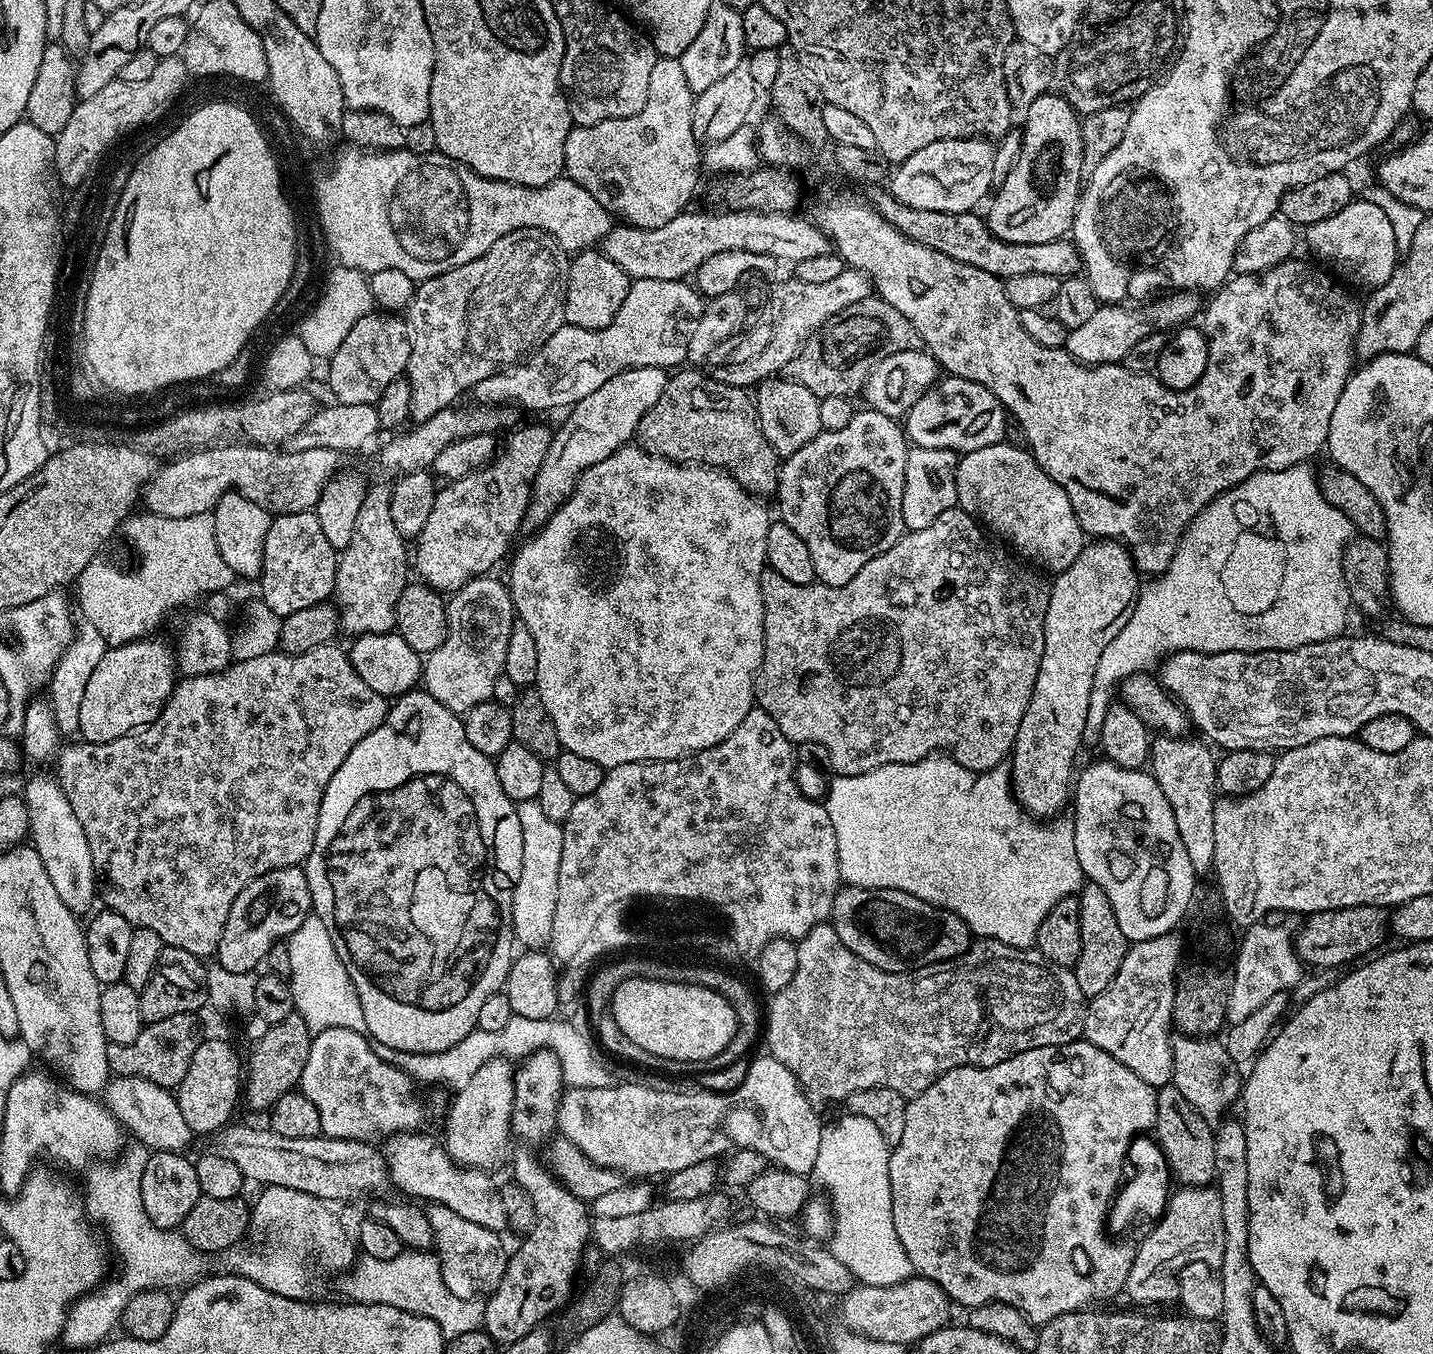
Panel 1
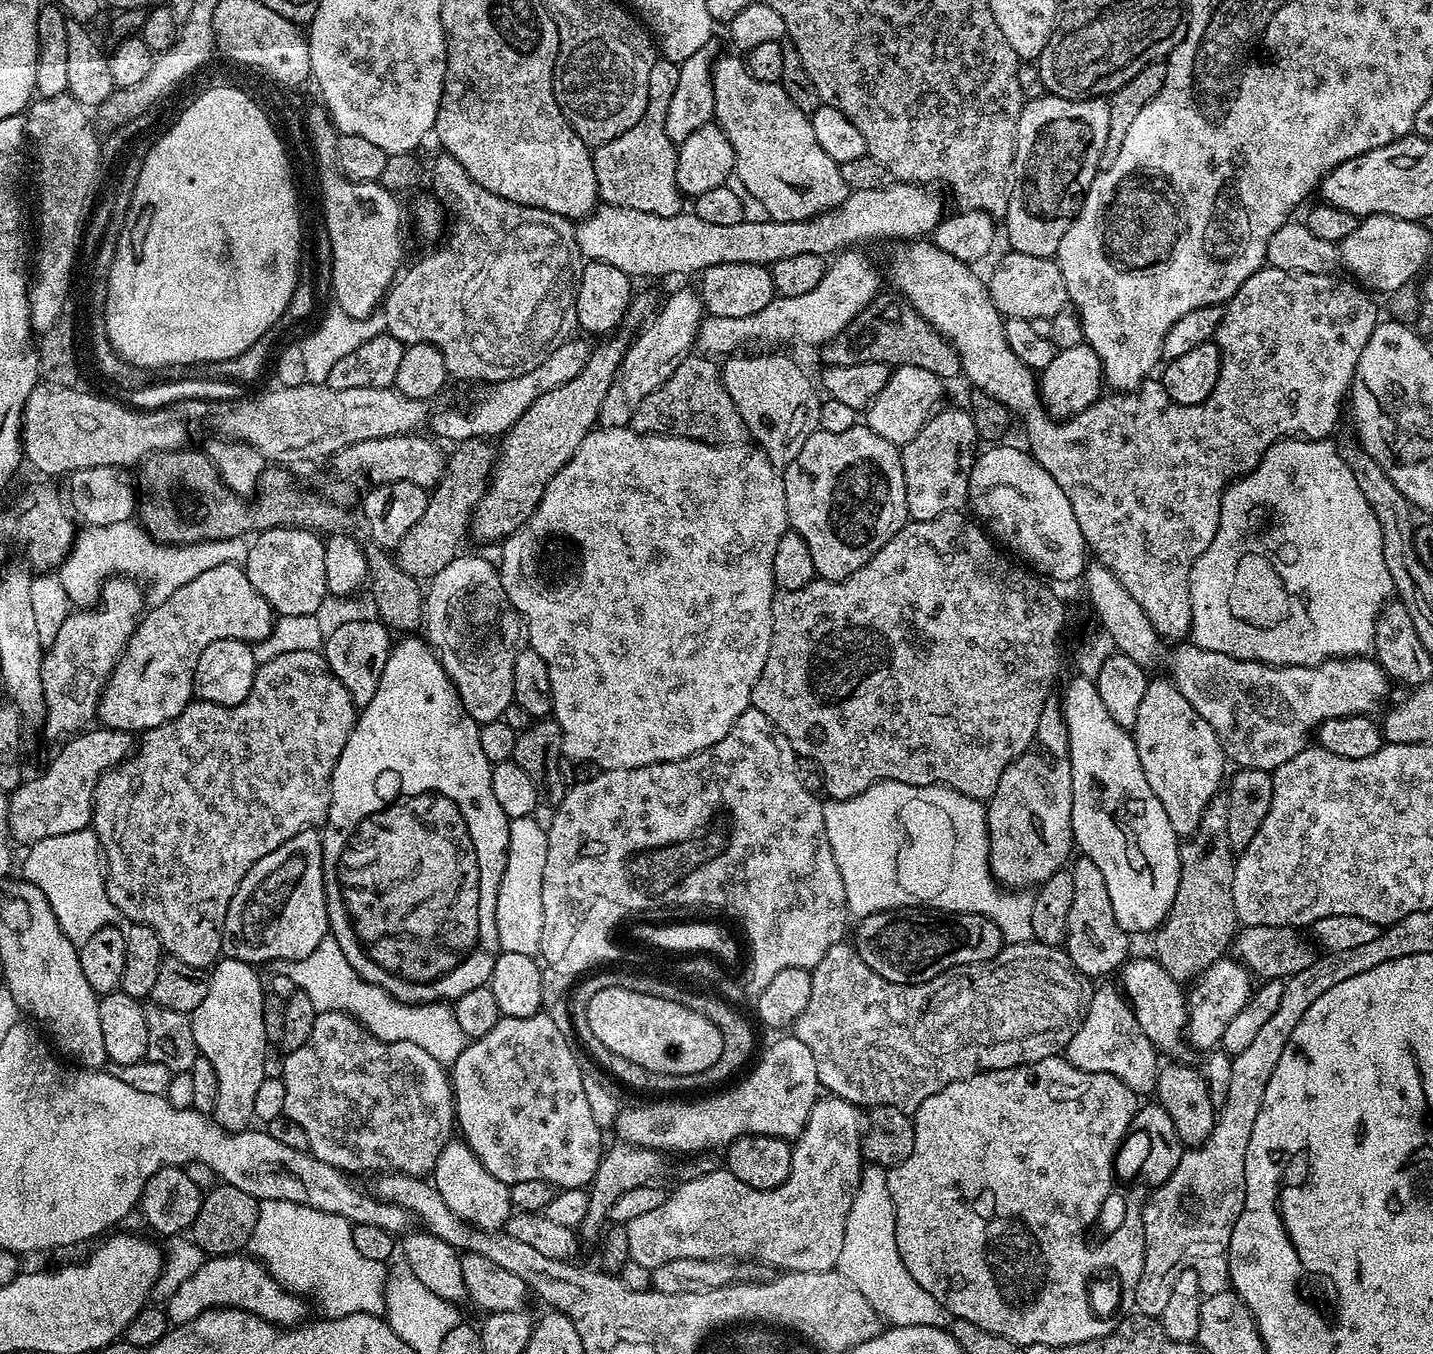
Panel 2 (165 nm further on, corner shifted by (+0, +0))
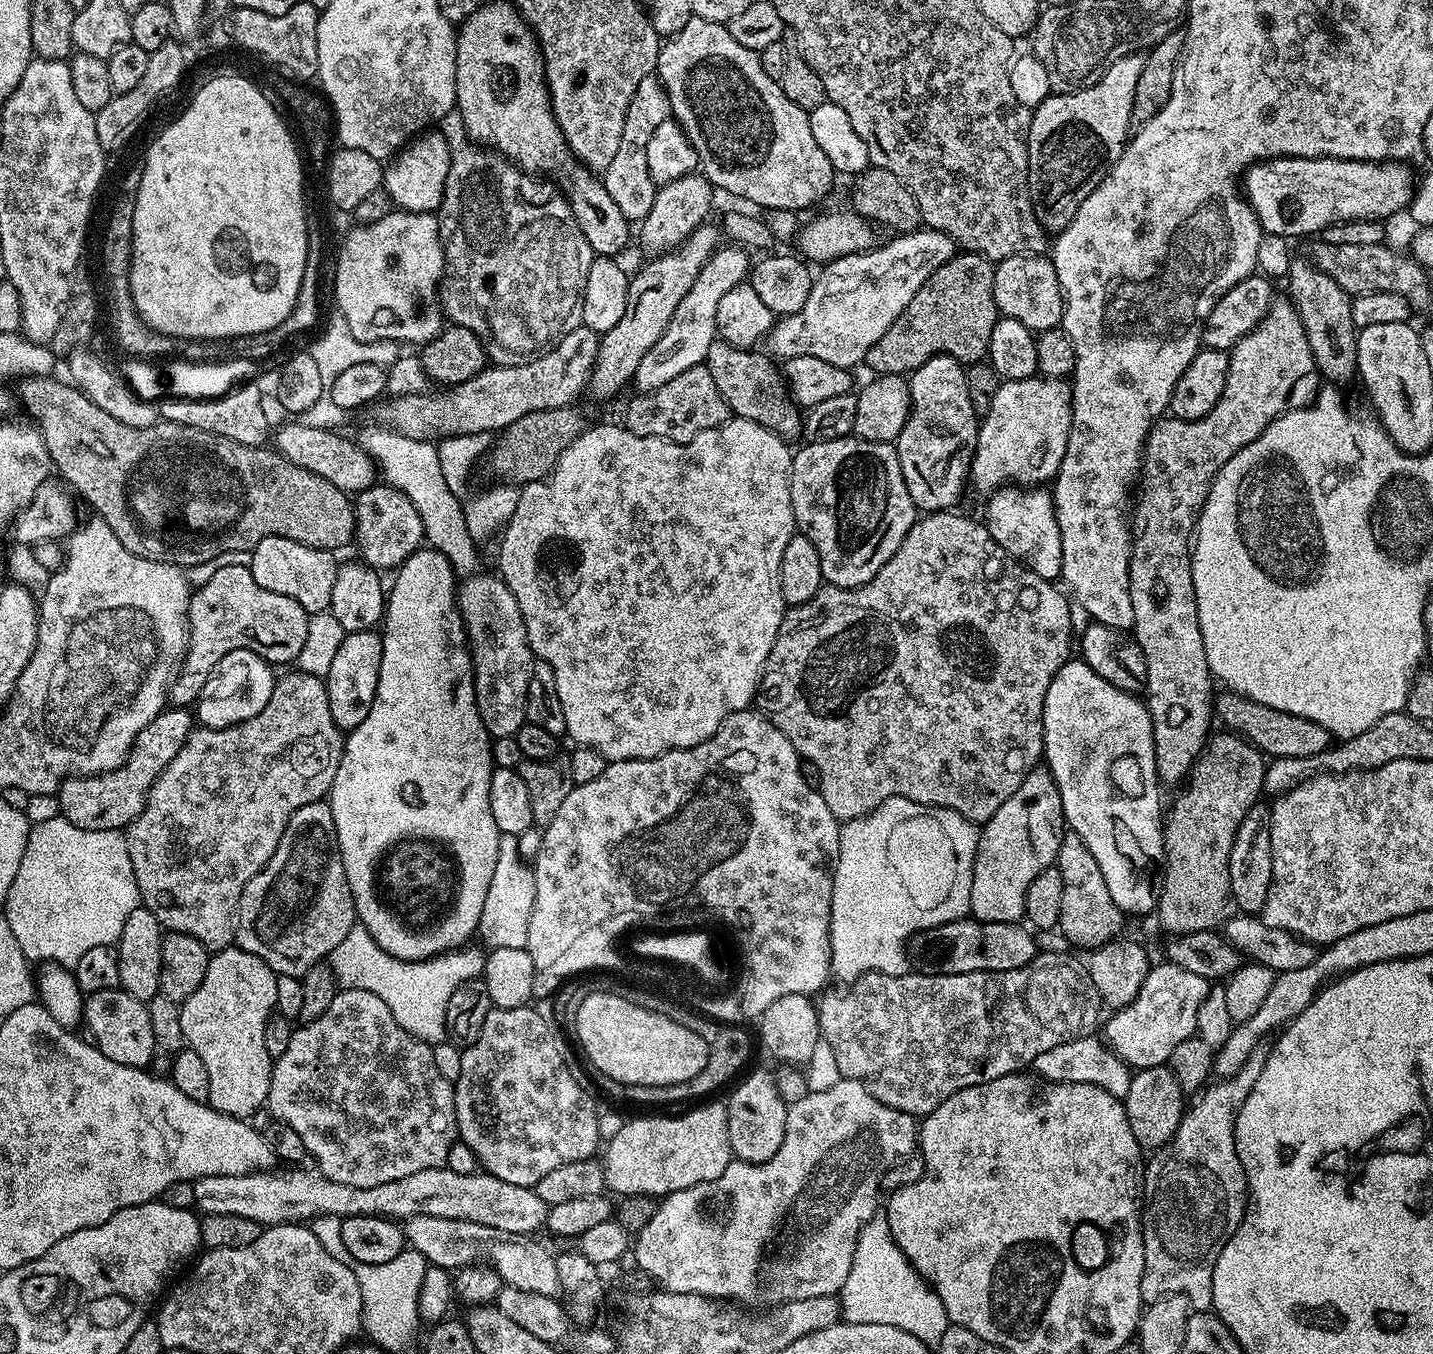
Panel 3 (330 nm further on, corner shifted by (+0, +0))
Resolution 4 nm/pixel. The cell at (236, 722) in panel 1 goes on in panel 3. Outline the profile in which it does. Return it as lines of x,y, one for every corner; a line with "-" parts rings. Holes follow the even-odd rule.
288,670
283,677
277,679
274,690
270,694
270,702
262,710
262,714
254,714
246,722
238,722
234,726
225,728
193,727
192,733
186,738
182,750
174,754
174,762
162,770
162,774
154,782
154,786
148,795
146,806
142,814
126,829
131,865
134,868
134,876
140,887
140,899
143,907
149,908
158,918
160,927
170,932
190,934
202,942
209,950
227,948
233,943
236,934
236,914
240,911
240,899
244,888
270,862
274,850
278,850
278,842
288,825
288,819
302,806
306,806
315,800
324,800
332,790
334,774
338,774
338,762
344,753
345,737
340,728
330,718
330,702
328,701
327,683
319,676
311,676
299,670

